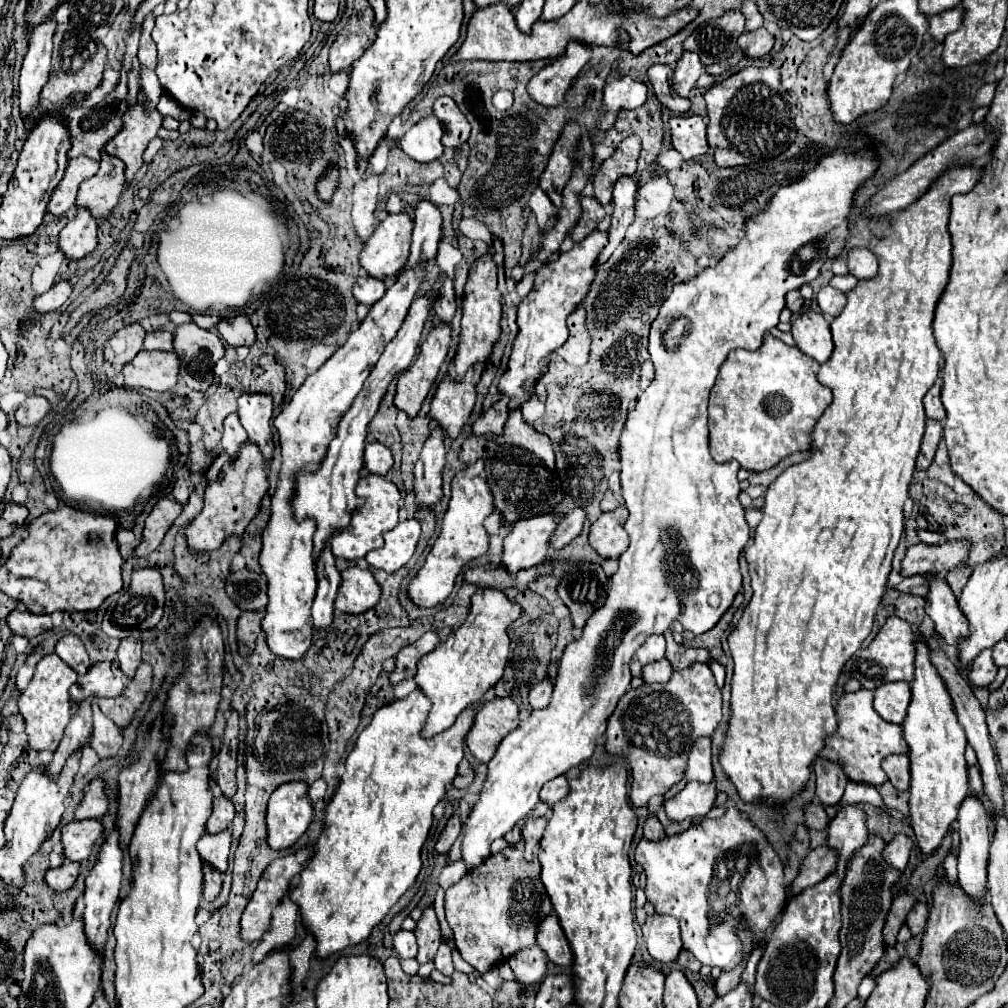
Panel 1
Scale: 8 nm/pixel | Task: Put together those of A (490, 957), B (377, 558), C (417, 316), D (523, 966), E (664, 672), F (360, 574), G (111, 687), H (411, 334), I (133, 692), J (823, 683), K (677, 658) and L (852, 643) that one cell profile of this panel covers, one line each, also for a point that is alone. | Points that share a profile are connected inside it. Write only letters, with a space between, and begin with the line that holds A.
A
B
C H
D
E
F
G
I
J L
K

